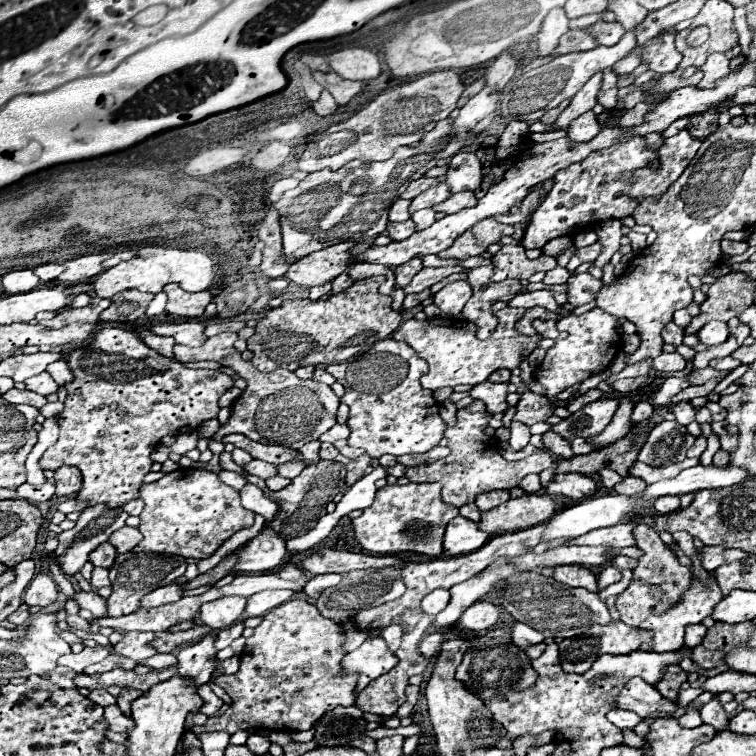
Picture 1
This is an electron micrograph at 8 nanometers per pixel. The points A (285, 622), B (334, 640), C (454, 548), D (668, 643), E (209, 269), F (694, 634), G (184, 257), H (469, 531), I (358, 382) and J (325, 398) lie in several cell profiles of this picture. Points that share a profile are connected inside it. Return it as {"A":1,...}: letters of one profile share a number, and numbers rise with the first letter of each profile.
{"A":1,"B":1,"C":2,"D":3,"E":4,"F":5,"G":4,"H":2,"I":6,"J":7}

